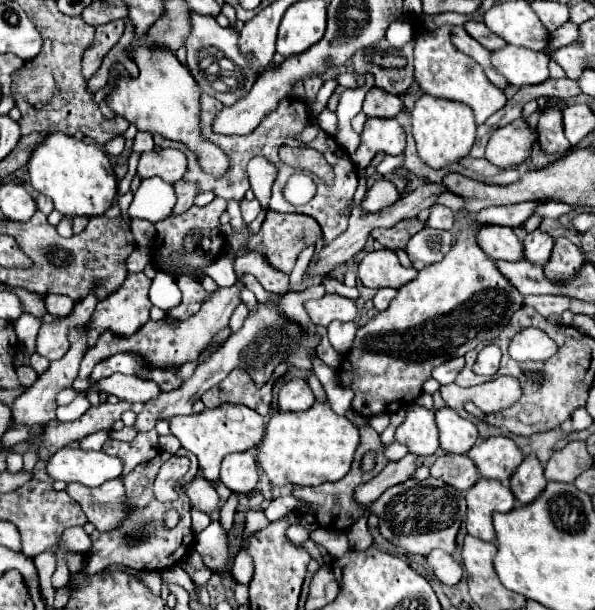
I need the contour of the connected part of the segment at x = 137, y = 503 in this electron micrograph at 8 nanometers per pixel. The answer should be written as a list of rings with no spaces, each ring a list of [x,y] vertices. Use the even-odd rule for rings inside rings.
[[[162,452],[162,456],[156,456],[150,462],[144,462],[140,466],[136,466],[130,474],[126,474],[124,486],[126,486],[126,498],[130,500],[132,512],[130,516],[124,520],[122,528],[116,528],[114,532],[92,532],[92,550],[88,554],[88,564],[84,568],[84,572],[96,574],[102,572],[104,568],[108,568],[110,564],[124,564],[130,566],[134,570],[166,570],[172,568],[174,564],[178,564],[194,546],[194,532],[190,528],[190,500],[186,498],[184,492],[178,494],[178,498],[174,502],[158,502],[152,496],[152,482],[154,476],[160,468],[160,464],[164,462],[168,454]],[[166,510],[178,510],[180,512],[180,524],[172,530],[164,530],[164,512]]]

